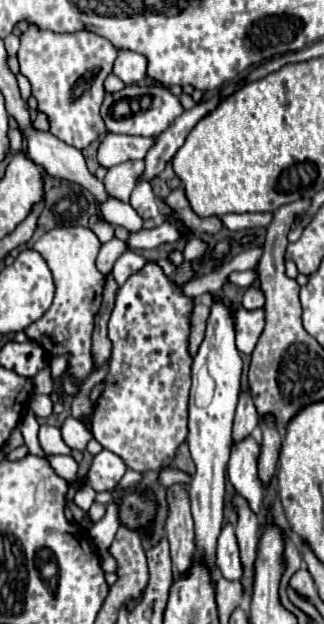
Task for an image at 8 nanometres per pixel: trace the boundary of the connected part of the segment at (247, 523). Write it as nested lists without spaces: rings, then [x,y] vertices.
[[[240,494],[234,496],[232,506],[236,510],[238,522],[236,522],[236,538],[238,538],[238,546],[240,546],[240,556],[242,556],[242,564],[244,564],[244,590],[250,588],[252,582],[252,574],[254,574],[254,560],[256,560],[256,542],[258,542],[258,526],[260,520],[258,516],[250,510],[250,506],[246,506],[246,498],[242,498]]]

